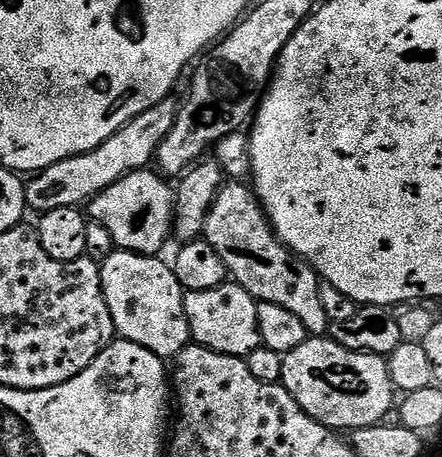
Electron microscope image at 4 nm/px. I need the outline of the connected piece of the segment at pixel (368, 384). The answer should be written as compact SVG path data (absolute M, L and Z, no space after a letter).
M310 338L303 346L295 346L295 350L284 353L283 374L281 384L299 402L299 406L311 418L334 430L352 430L366 428L381 423L381 419L390 408L394 407L395 389L391 382L389 365L382 357L373 356L369 352L356 352L339 346L332 338Z

